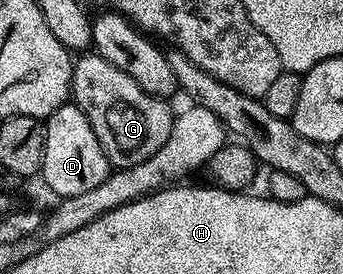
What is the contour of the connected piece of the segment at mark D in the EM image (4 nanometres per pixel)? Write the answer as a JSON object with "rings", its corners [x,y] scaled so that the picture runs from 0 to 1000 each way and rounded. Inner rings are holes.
{"rings":[[[210,369],[163,398],[128,438],[134,496],[128,500],[128,588],[117,646],[184,726],[222,719],[271,690],[324,639],[327,599],[303,558],[257,427]]]}

